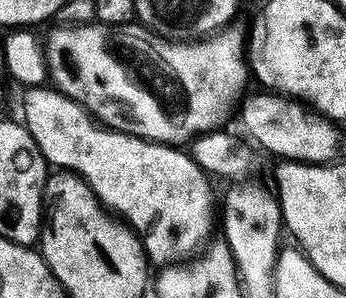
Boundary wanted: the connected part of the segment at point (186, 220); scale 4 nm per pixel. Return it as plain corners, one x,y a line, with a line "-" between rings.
32,86
25,92
28,93
24,96
22,123
49,165
84,177
101,204
117,217
123,218
128,227
139,236
149,261
156,263
157,260
158,265
164,266
181,258
185,249
200,236
212,213
207,196
209,177
203,168
197,166
191,155
176,146
153,144
151,140
106,128
93,120
82,105
57,92
55,87

